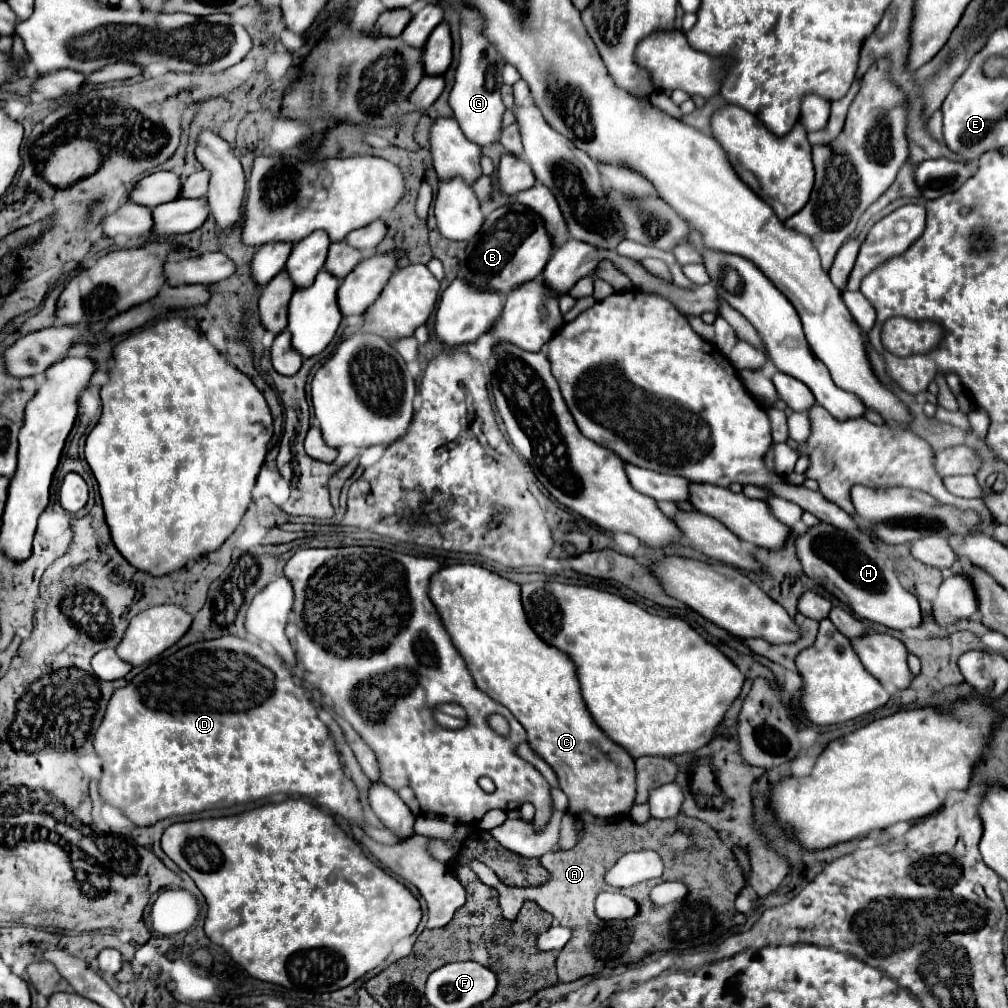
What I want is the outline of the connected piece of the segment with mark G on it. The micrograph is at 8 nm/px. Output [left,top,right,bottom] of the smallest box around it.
[450,10,504,146]

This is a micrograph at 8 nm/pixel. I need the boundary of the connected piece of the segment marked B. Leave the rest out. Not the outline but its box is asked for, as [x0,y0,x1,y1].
[460,204,552,294]

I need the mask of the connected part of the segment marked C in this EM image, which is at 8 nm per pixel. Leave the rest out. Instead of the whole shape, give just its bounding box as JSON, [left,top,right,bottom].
[428,564,636,818]

